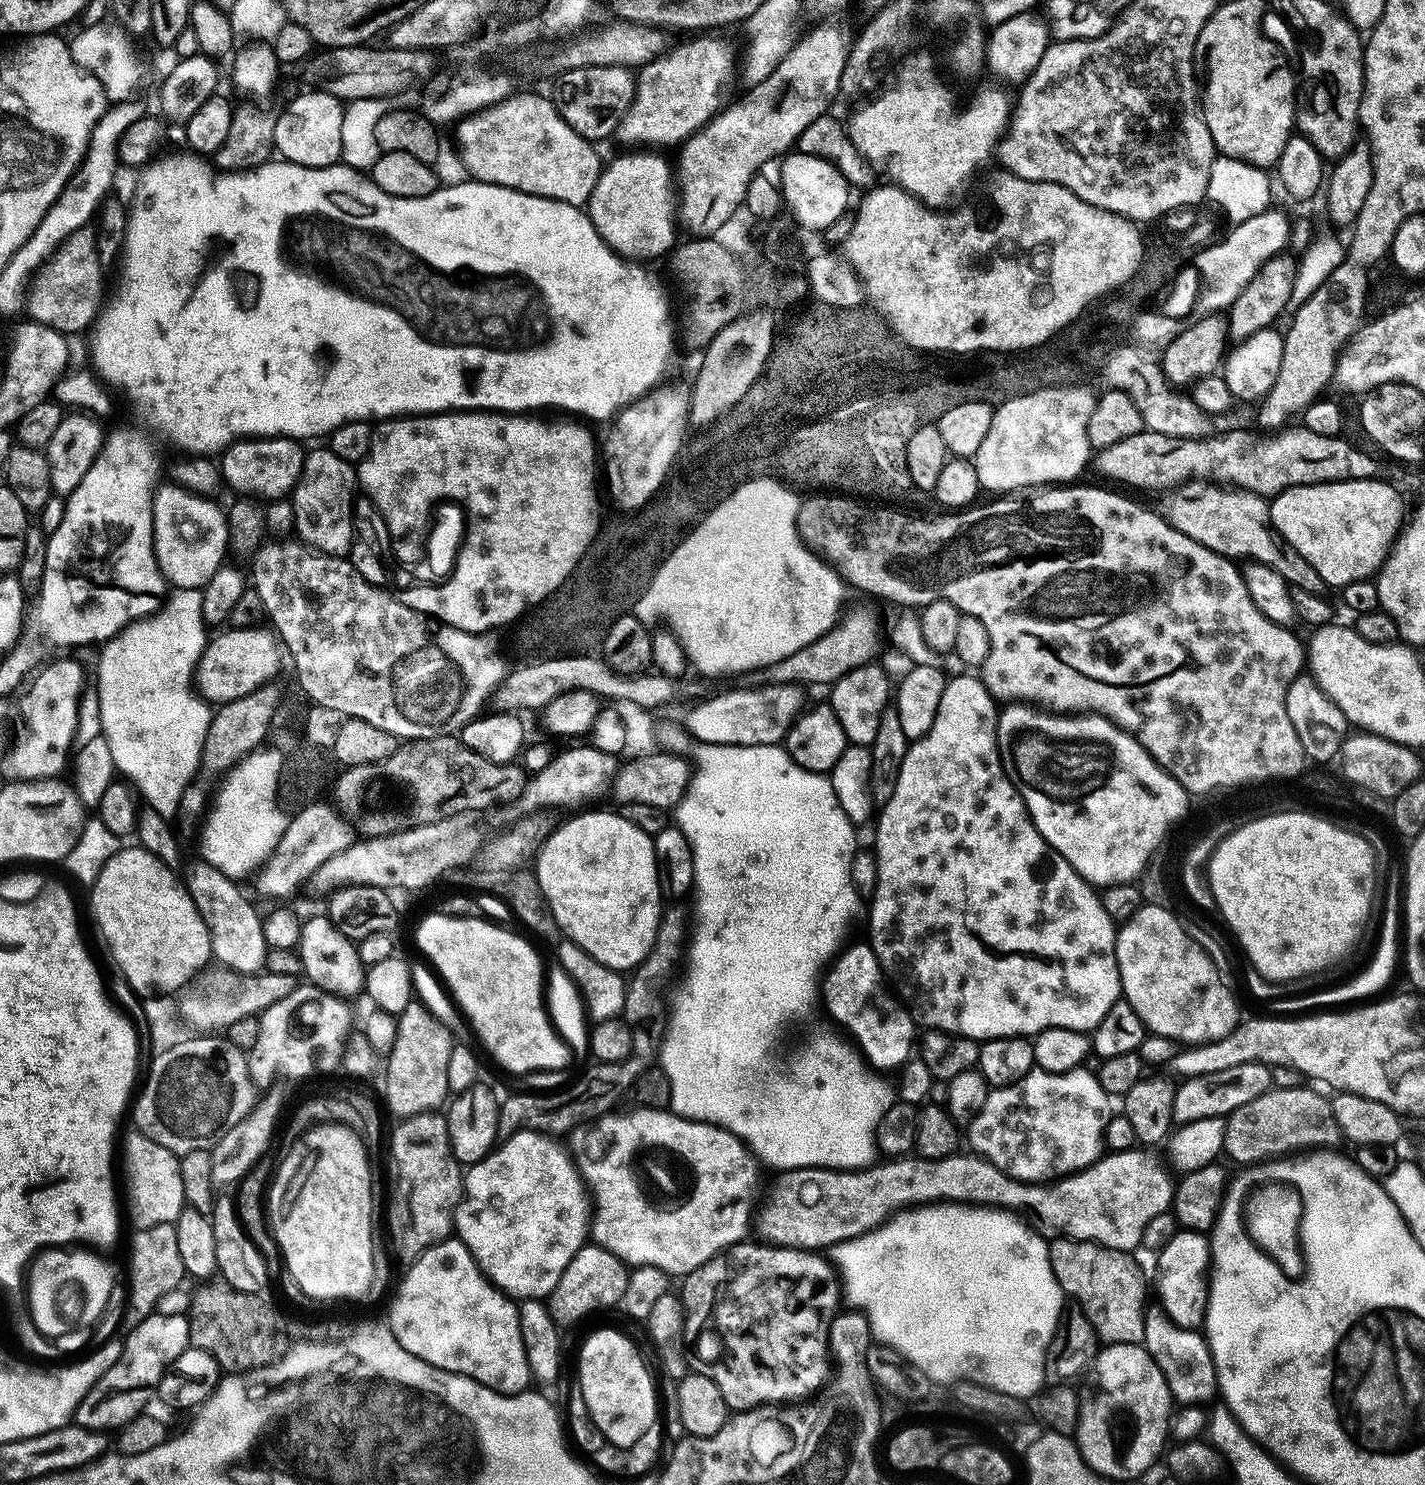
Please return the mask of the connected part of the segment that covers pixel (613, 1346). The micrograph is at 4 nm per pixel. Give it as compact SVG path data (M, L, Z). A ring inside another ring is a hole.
M600 1328L597 1332L590 1333L580 1348L580 1372L584 1377L578 1380L578 1385L582 1390L585 1406L588 1408L588 1418L604 1435L607 1443L619 1448L634 1446L634 1442L638 1442L638 1438L642 1438L642 1434L646 1434L646 1430L650 1430L650 1426L657 1423L658 1384L656 1380L652 1381L639 1350L632 1345L630 1337L623 1336L612 1328Z

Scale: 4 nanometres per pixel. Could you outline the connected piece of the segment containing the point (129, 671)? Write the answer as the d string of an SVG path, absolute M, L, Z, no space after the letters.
M200 588L175 589L175 591L163 601L160 611L153 612L151 616L147 616L142 620L136 620L134 623L129 624L128 627L120 631L120 635L113 636L111 640L107 641L107 643L99 649L99 652L101 651L100 665L96 668L96 700L100 703L99 731L104 736L106 742L109 743L115 771L119 773L121 777L129 776L129 778L124 778L127 778L131 782L131 785L138 791L139 797L142 800L144 798L145 802L148 803L145 805L147 805L151 811L157 812L157 814L166 821L171 821L173 817L179 813L182 794L187 790L188 785L197 779L198 773L200 772L202 746L206 742L206 730L212 721L213 709L210 707L209 701L199 695L194 687L196 663L200 661L200 656L204 652L204 647L207 646L210 639L209 629L206 627L204 619L202 618L203 597L203 591L201 591Z

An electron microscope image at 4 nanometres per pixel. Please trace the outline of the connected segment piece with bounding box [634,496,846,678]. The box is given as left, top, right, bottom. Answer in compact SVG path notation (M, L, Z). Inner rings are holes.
M736 496L732 497L688 540L686 548L665 564L648 596L638 602L634 615L640 621L651 622L655 616L668 619L667 625L682 642L689 665L700 671L697 673L708 678L731 677L782 662L825 636L841 619L846 584L838 582L800 546L792 532L793 503L788 500L788 512L736 512Z

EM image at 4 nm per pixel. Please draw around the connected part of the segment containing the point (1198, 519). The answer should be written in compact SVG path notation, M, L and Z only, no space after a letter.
M1206 486L1201 492L1187 496L1184 490L1168 490L1158 505L1168 525L1178 530L1194 542L1214 550L1220 556L1227 556L1236 562L1255 562L1265 564L1278 574L1292 588L1301 588L1311 592L1323 593L1326 585L1318 570L1294 550L1294 546L1285 544L1272 527L1270 504L1258 493L1248 492L1244 488L1233 486Z

